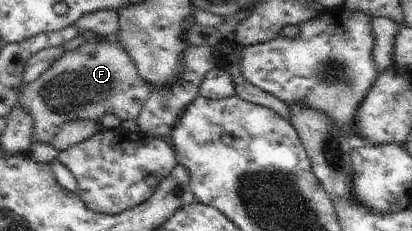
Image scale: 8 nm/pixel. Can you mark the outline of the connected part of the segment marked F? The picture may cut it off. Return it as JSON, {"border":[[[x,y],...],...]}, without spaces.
{"border":[[[113,38],[98,43],[83,43],[74,50],[65,52],[59,60],[56,60],[43,74],[40,74],[39,78],[21,86],[16,104],[31,115],[33,148],[33,145],[53,146],[53,139],[57,136],[62,124],[73,119],[97,121],[109,112],[113,113],[121,122],[135,121],[150,97],[150,92],[151,85],[142,82],[135,63],[130,59],[127,51],[124,51],[123,47]]]}

